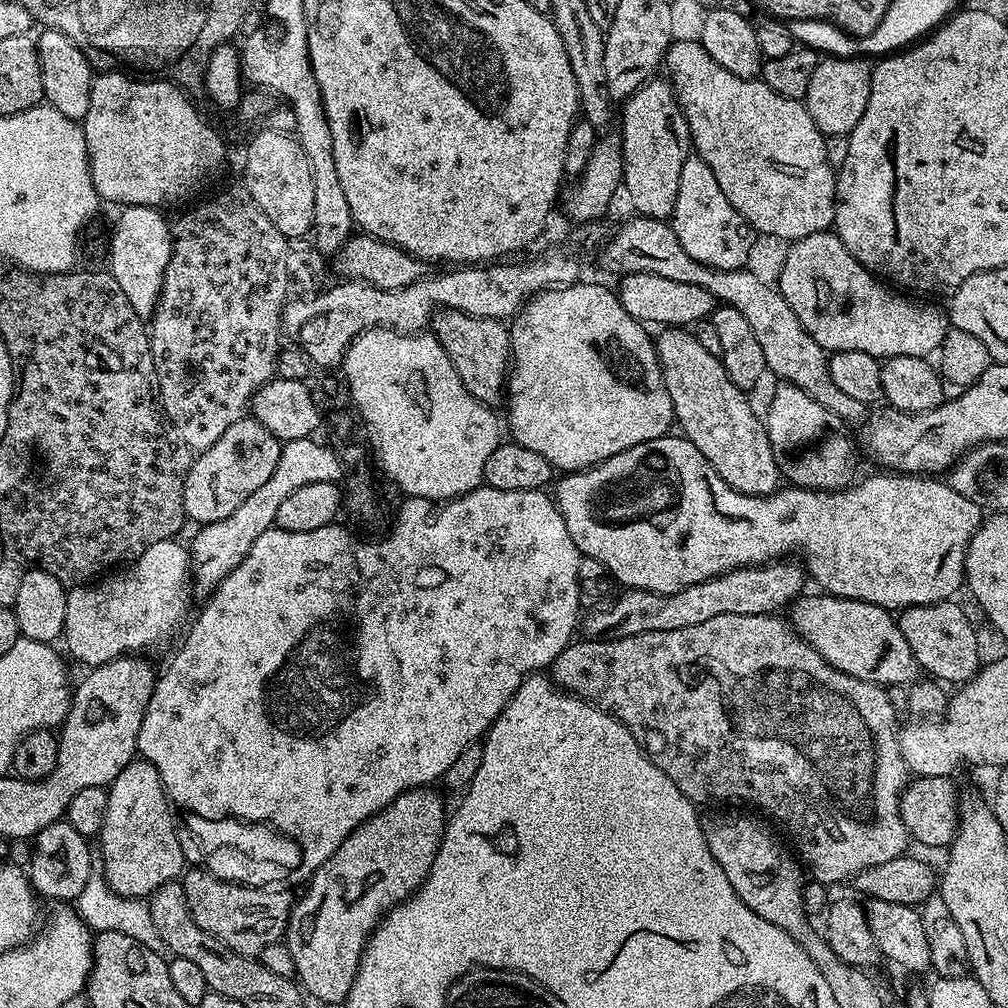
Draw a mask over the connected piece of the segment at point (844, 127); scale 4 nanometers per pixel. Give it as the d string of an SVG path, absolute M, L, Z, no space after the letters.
M824 58L814 70L814 78L810 78L810 86L806 90L802 103L808 109L810 118L814 118L818 130L825 136L847 136L854 130L854 126L858 126L858 118L862 118L862 114L866 114L866 102L870 102L871 81L872 64L867 59Z

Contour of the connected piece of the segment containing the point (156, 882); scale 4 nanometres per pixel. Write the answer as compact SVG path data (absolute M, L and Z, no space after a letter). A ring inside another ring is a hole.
M143 758L133 759L107 790L106 822L98 837L98 860L104 863L103 878L110 890L120 896L147 898L166 882L177 879L186 868L168 794L158 770Z

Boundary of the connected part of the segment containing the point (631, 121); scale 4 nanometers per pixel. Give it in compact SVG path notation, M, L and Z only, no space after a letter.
M653 78L640 85L637 92L623 101L622 108L618 143L624 153L623 191L628 191L628 200L639 215L668 220L678 198L682 162L690 155L686 118L672 93L671 83L664 78Z

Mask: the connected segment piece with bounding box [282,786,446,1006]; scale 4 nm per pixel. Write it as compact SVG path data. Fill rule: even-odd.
M432 786L412 788L409 792L398 794L394 802L374 813L369 820L362 821L344 839L342 846L334 850L332 857L311 873L304 897L301 900L299 897L293 903L292 913L288 915L288 931L282 940L288 945L290 958L294 958L295 979L311 999L313 996L324 1004L343 1005L356 977L360 955L376 925L387 916L389 910L405 903L412 893L420 891L421 884L430 874L430 866L434 866L446 827L444 800L436 790Z

